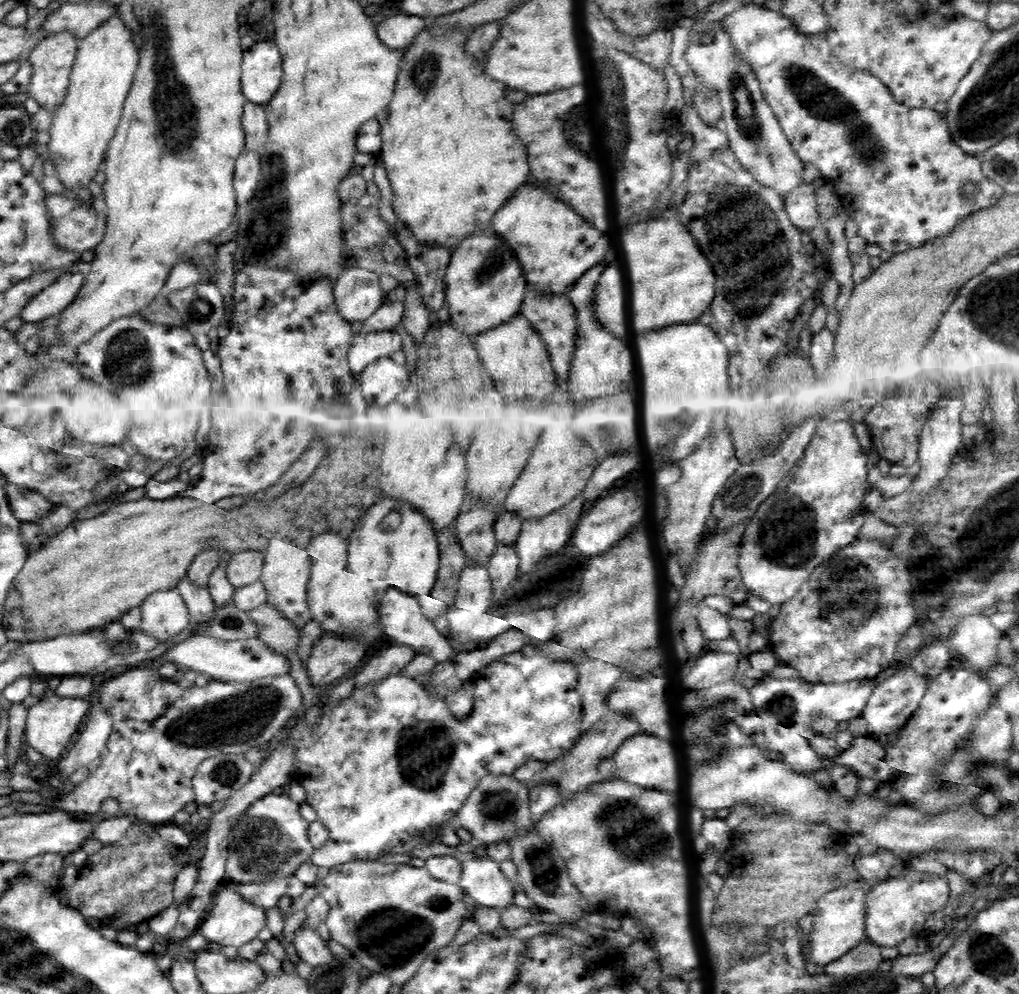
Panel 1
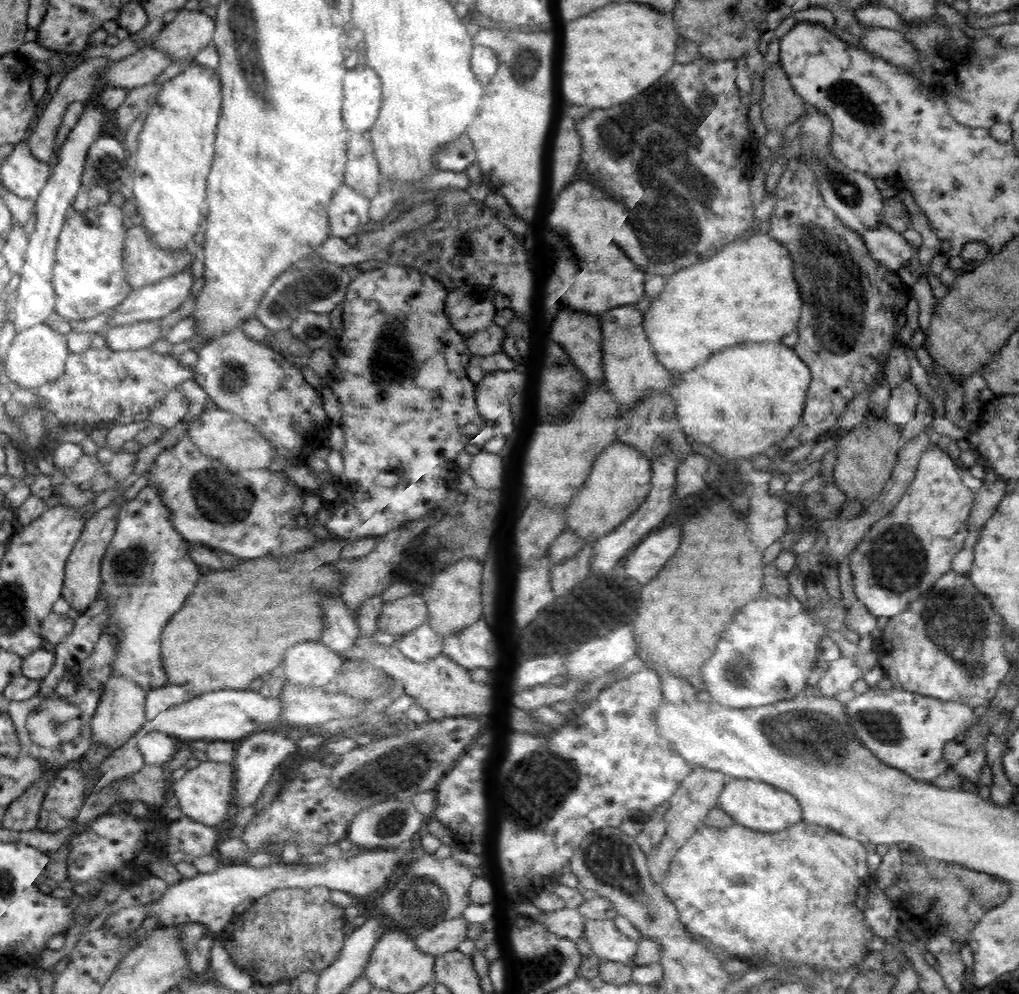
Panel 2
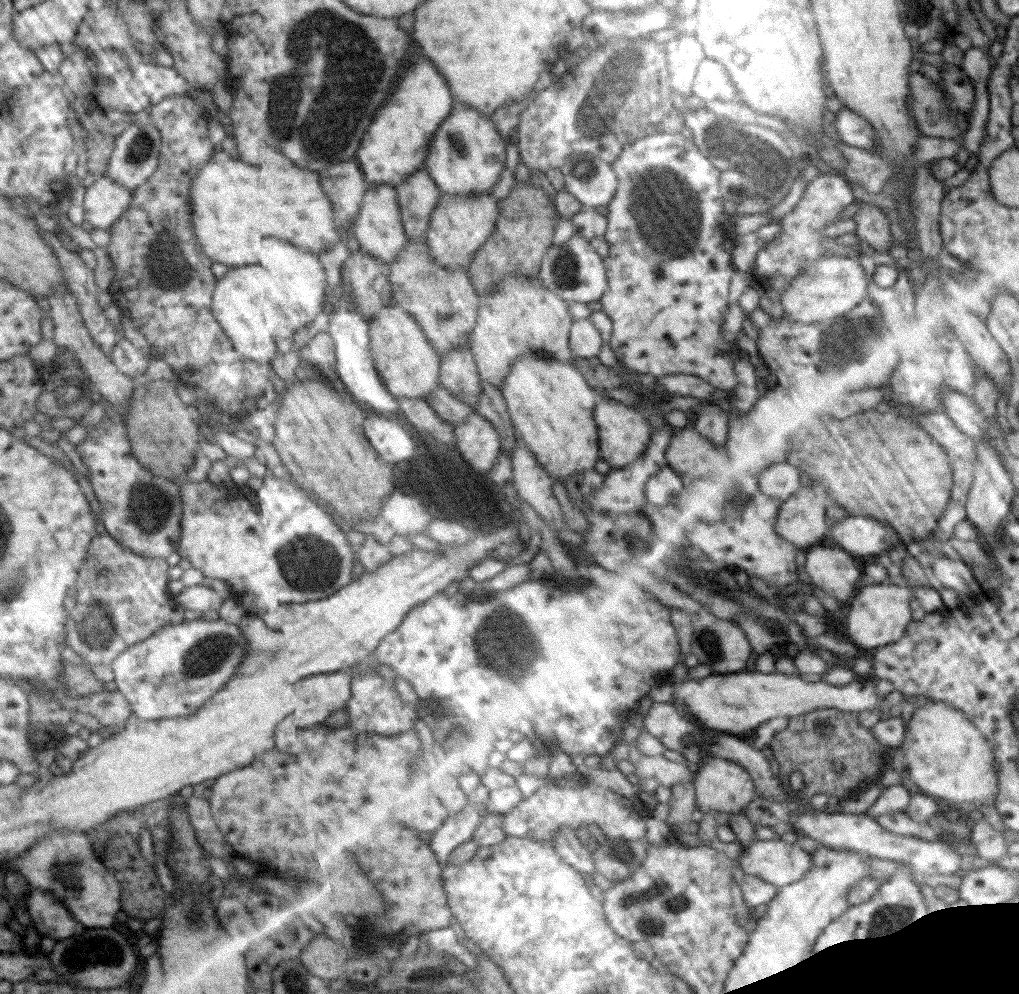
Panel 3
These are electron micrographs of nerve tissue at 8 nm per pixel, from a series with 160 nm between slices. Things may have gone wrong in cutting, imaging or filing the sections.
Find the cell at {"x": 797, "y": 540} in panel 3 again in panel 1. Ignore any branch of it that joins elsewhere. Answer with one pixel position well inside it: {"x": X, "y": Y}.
{"x": 241, "y": 662}

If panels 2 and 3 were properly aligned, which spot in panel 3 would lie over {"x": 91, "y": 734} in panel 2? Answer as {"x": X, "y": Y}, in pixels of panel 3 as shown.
{"x": 1014, "y": 555}

